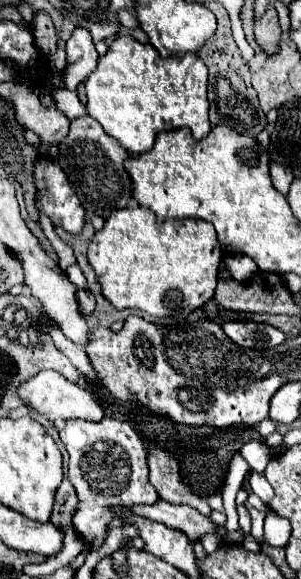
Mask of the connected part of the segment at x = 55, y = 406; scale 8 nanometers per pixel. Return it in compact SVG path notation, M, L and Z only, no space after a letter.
M39 371L35 377L31 377L25 383L17 385L17 395L31 407L35 409L41 417L49 421L67 421L67 419L85 419L85 421L99 421L103 419L105 411L103 407L95 401L91 391L79 387L77 383L67 381L63 375L55 371Z

